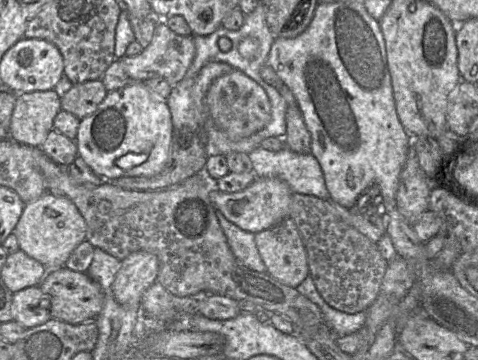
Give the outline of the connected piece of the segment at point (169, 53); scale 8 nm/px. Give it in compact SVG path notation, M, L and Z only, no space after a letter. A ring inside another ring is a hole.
M158 21L152 41L134 57L119 58L125 71L133 81L147 81L154 77L163 77L173 87L187 73L196 54L194 35L179 35L172 31L164 21Z

